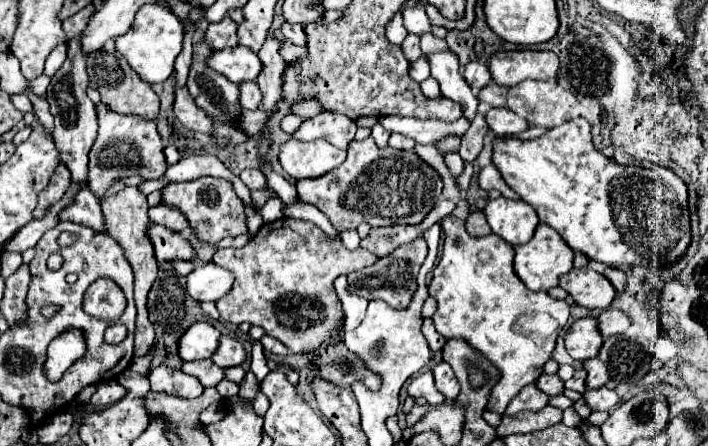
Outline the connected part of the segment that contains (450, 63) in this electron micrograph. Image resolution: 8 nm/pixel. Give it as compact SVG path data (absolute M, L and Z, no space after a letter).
M446 50L446 52L438 52L438 54L430 54L428 62L432 68L432 76L440 82L442 96L458 102L464 110L464 118L468 122L472 122L472 118L476 116L478 98L474 98L464 76L460 76L458 56L454 52Z

